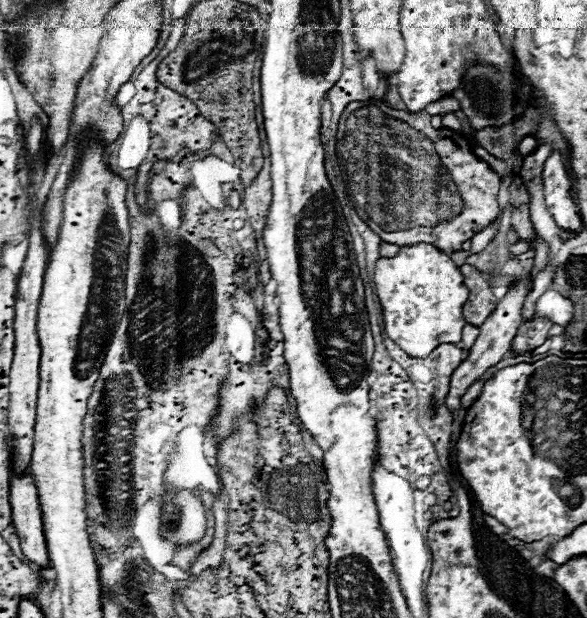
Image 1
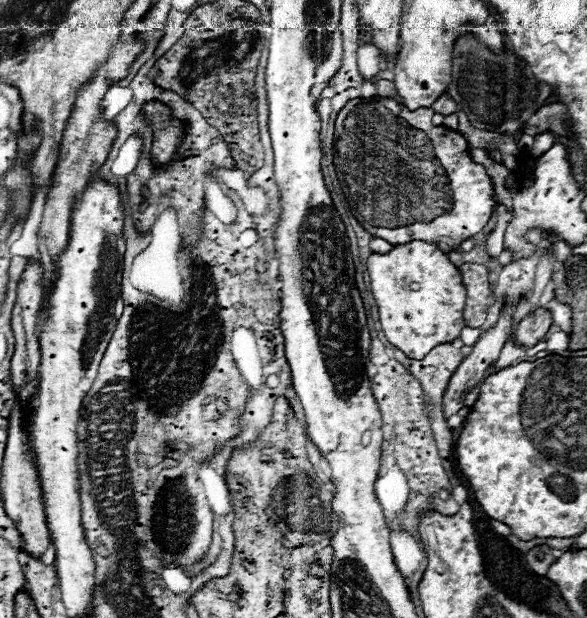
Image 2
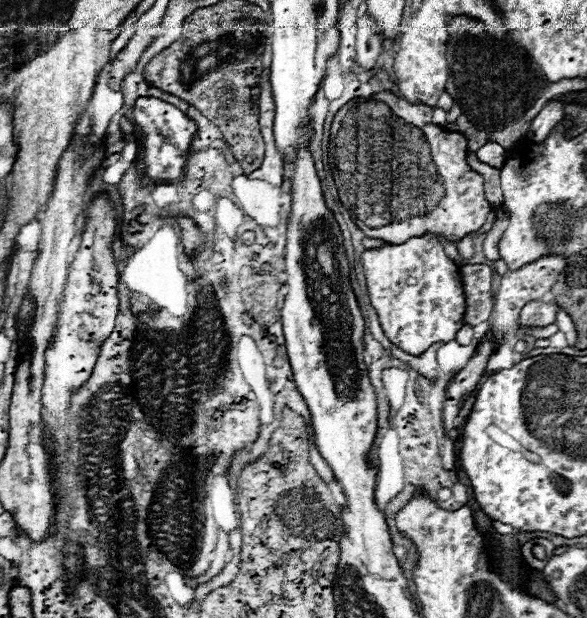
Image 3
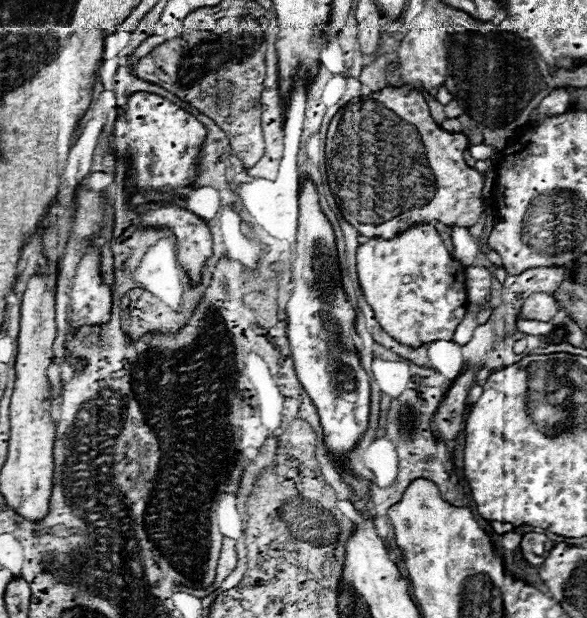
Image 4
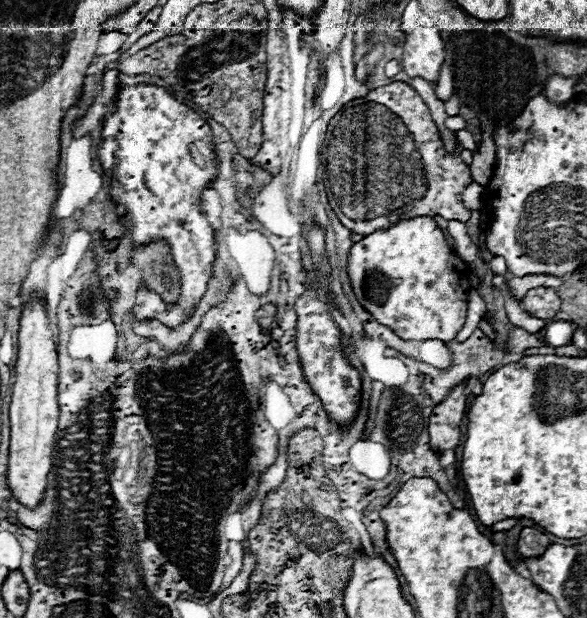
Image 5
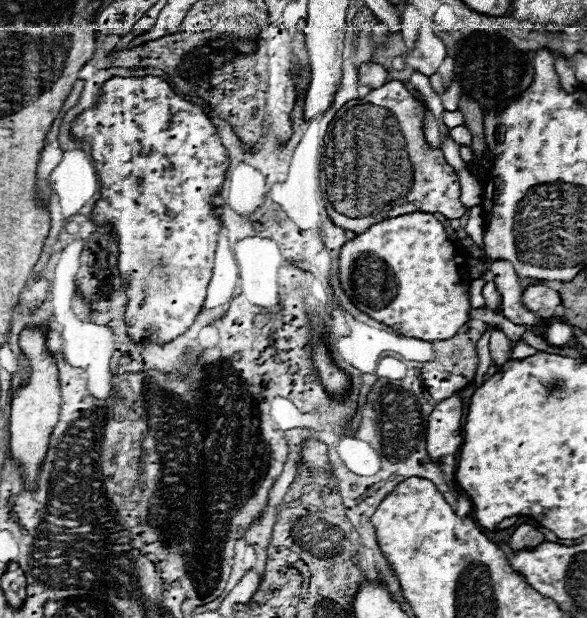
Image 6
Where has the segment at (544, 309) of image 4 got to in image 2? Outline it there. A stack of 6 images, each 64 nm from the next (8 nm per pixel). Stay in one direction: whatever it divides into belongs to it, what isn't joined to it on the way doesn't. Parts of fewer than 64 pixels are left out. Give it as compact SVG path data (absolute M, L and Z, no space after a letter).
M536 308L534 312L526 314L520 322L518 322L518 330L516 330L516 340L524 346L534 346L536 342L544 340L544 334L548 332L548 328L552 326L552 314L550 310L544 308Z

